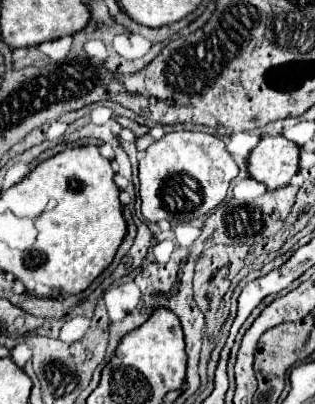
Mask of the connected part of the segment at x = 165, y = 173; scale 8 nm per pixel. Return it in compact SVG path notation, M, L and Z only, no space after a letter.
M169 132L153 142L139 160L139 198L141 214L151 220L181 220L205 216L221 204L229 182L239 168L225 148L225 142L207 132Z

